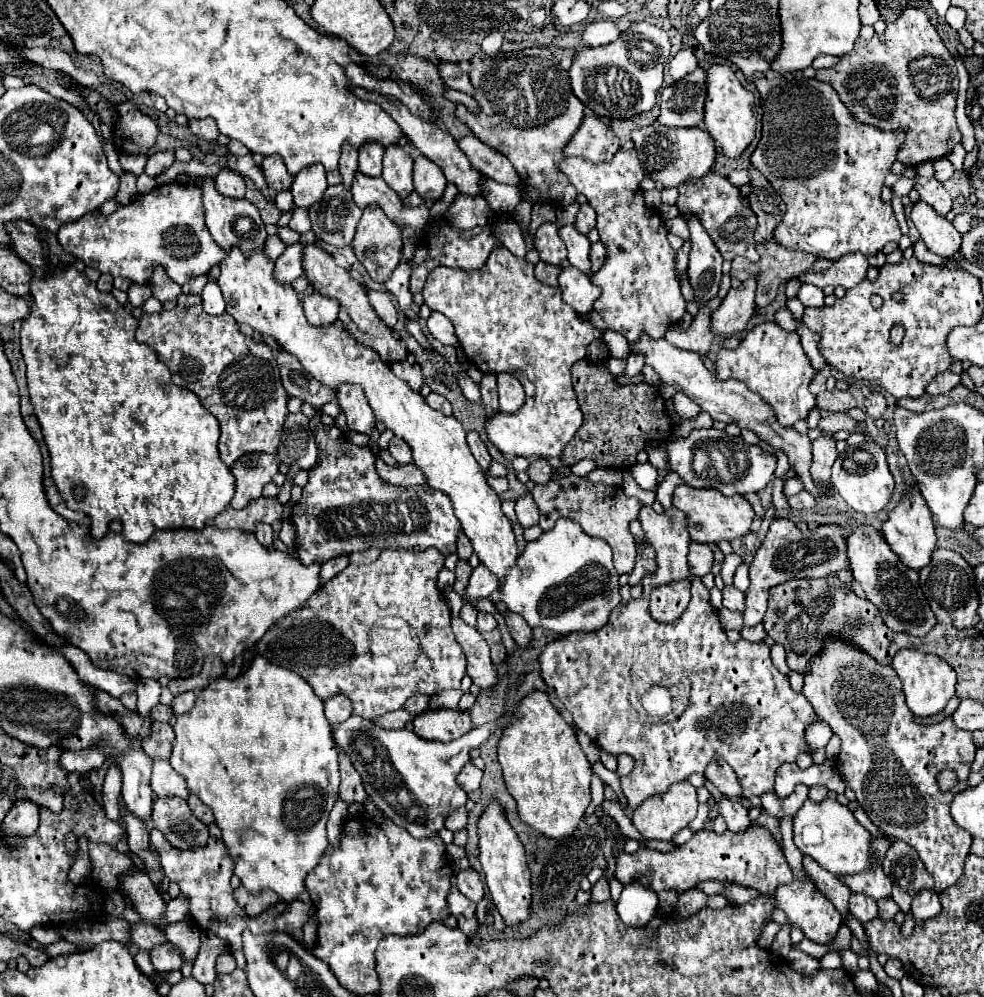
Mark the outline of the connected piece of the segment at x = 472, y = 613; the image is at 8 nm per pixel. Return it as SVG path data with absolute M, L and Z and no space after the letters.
M462 605L462 609L460 609L460 617L466 621L466 625L470 625L470 627L476 627L476 617L478 617L478 609L474 607L474 605Z

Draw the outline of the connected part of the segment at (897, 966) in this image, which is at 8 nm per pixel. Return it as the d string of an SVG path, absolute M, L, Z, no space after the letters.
M890 958L884 966L884 970L889 977L897 980L900 980L906 974L902 963L897 959Z

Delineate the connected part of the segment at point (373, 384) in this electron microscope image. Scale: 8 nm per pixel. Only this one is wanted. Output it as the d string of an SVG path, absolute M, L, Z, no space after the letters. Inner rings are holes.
M232 247L220 261L218 285L226 299L226 313L230 313L236 323L246 323L254 331L274 337L286 351L300 359L302 367L306 367L314 379L332 389L338 389L340 383L356 383L364 389L376 421L384 423L386 429L394 431L396 437L412 447L414 463L422 467L428 485L450 497L454 515L462 531L470 537L478 559L502 583L504 575L518 559L516 539L510 521L500 509L498 495L486 483L482 467L478 467L478 461L470 453L464 427L454 417L428 407L424 397L406 387L372 347L358 343L346 329L338 329L336 325L310 325L304 317L298 293L292 285L282 285L274 279L274 261L270 261L264 251L244 255L238 247Z

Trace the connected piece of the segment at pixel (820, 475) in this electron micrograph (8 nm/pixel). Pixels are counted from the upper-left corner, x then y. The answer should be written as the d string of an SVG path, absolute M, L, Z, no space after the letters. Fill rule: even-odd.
M822 435L818 439L812 441L812 449L814 449L814 461L812 461L812 475L818 481L830 483L830 469L838 457L836 451L836 441L832 435Z

